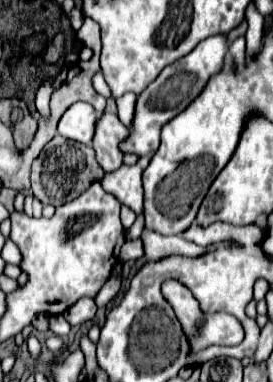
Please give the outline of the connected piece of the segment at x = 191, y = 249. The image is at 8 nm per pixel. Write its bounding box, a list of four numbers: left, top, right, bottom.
[141,229,207,261]

